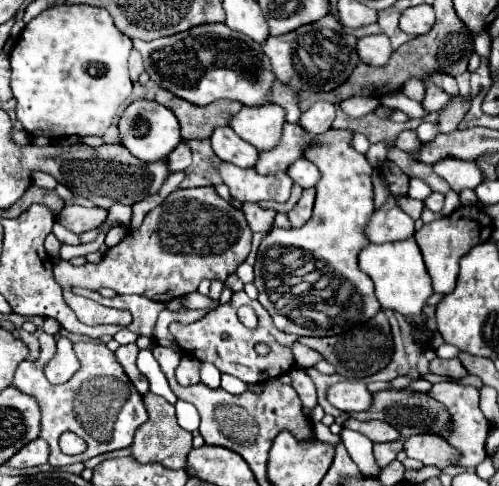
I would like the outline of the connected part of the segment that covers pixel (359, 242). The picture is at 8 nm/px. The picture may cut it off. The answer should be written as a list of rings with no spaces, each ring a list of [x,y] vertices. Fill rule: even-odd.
[[[328,130],[320,136],[314,138],[314,142],[304,150],[304,158],[308,158],[312,164],[318,166],[322,178],[316,184],[316,204],[314,204],[314,214],[312,218],[302,226],[302,228],[292,228],[292,230],[282,230],[282,228],[274,228],[260,244],[258,250],[258,258],[256,258],[256,266],[254,266],[254,274],[256,274],[256,288],[260,292],[258,300],[260,304],[268,310],[268,314],[274,320],[274,326],[278,330],[284,330],[286,334],[294,334],[294,336],[334,336],[340,330],[338,328],[346,328],[348,324],[364,324],[368,322],[378,310],[380,310],[380,302],[374,296],[374,284],[372,280],[358,268],[358,252],[370,244],[364,238],[364,226],[368,222],[368,218],[372,216],[375,209],[374,206],[374,188],[372,185],[372,166],[366,162],[366,156],[356,152],[352,146],[352,132],[350,130]],[[286,248],[300,248],[310,252],[316,260],[324,260],[328,266],[332,266],[332,270],[342,276],[344,280],[352,282],[352,286],[356,288],[356,292],[362,298],[362,310],[358,314],[358,318],[354,320],[346,320],[346,314],[340,310],[340,306],[332,308],[332,306],[320,306],[320,304],[312,304],[306,302],[302,308],[298,308],[298,302],[294,302],[294,294],[276,294],[276,290],[272,288],[272,276],[284,276],[284,250]],[[290,306],[294,306],[296,310],[302,310],[300,314],[304,314],[304,324],[296,324],[294,318],[290,316]]]

